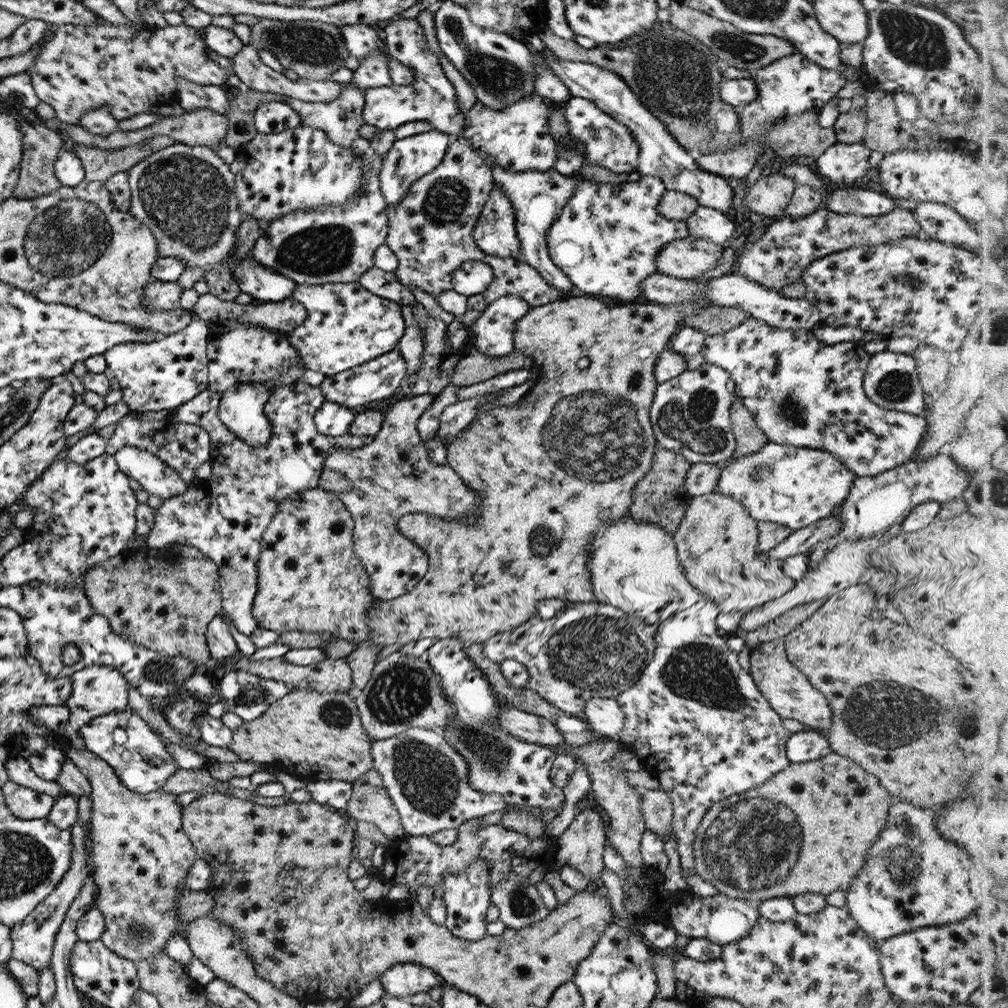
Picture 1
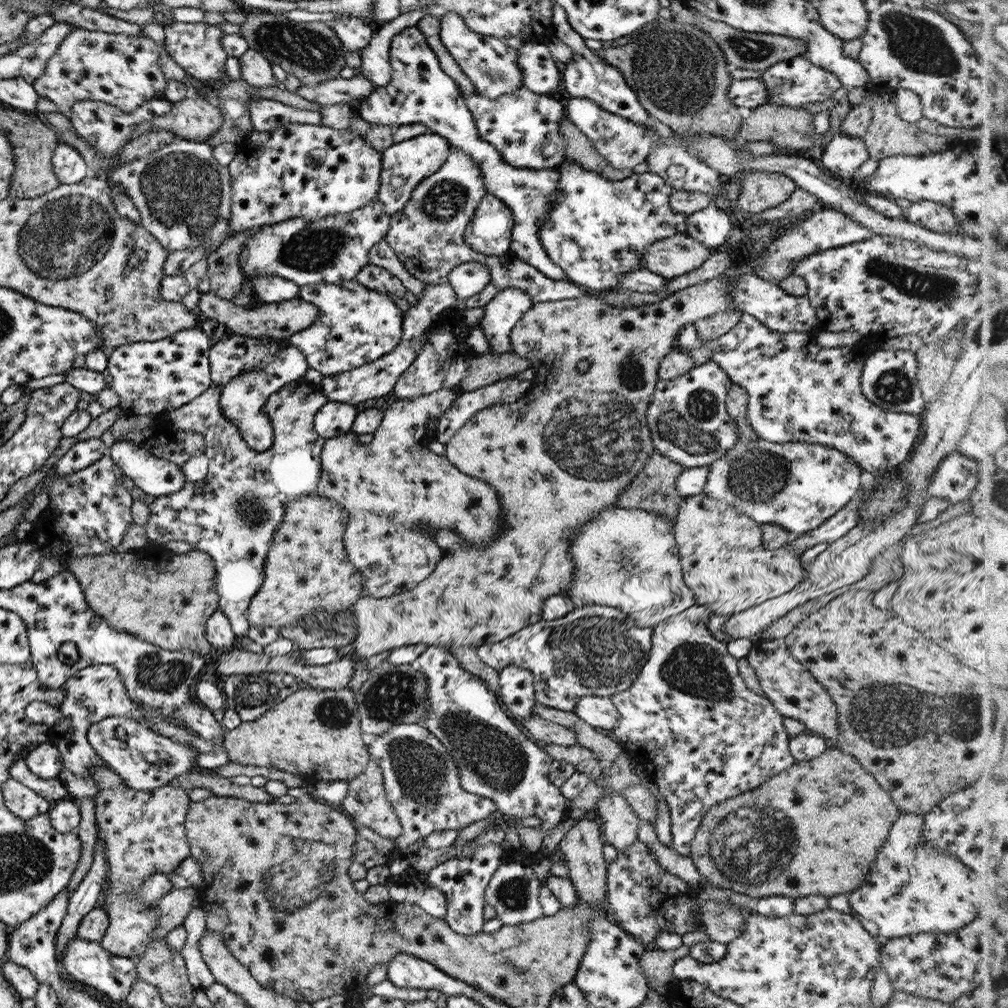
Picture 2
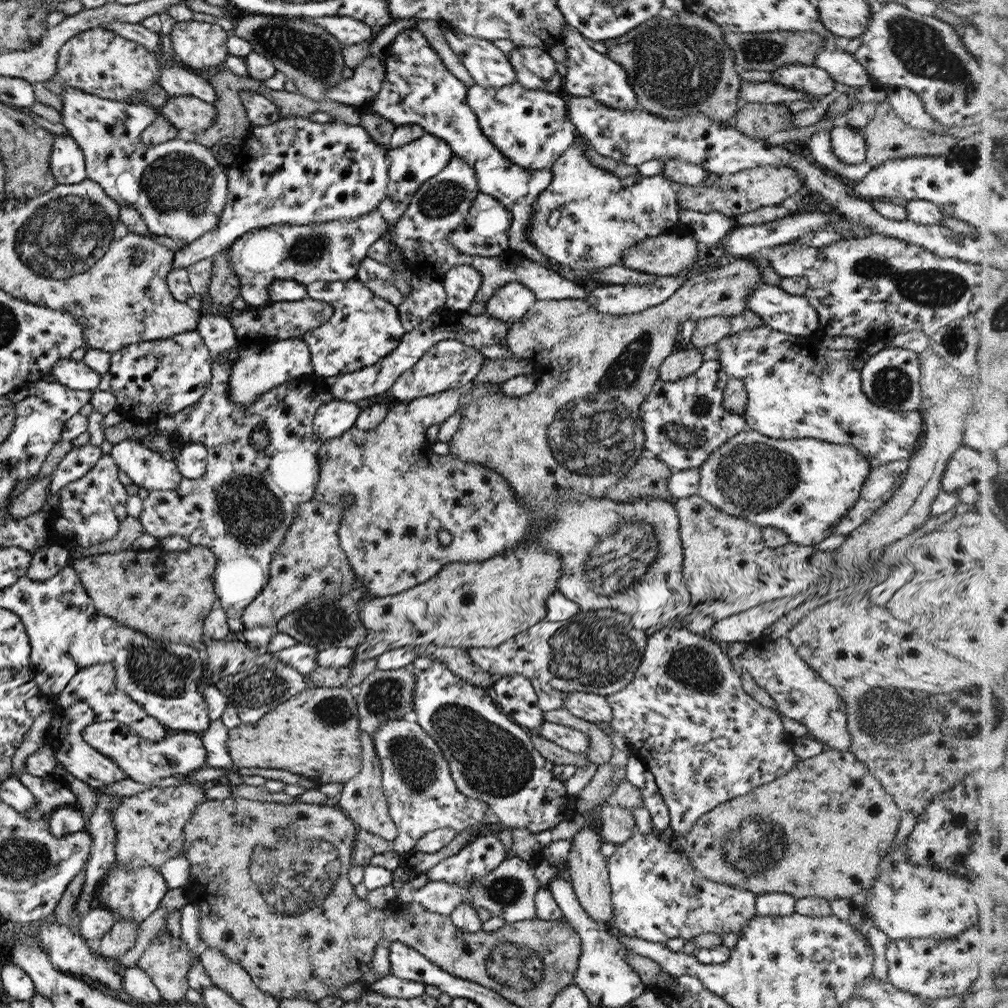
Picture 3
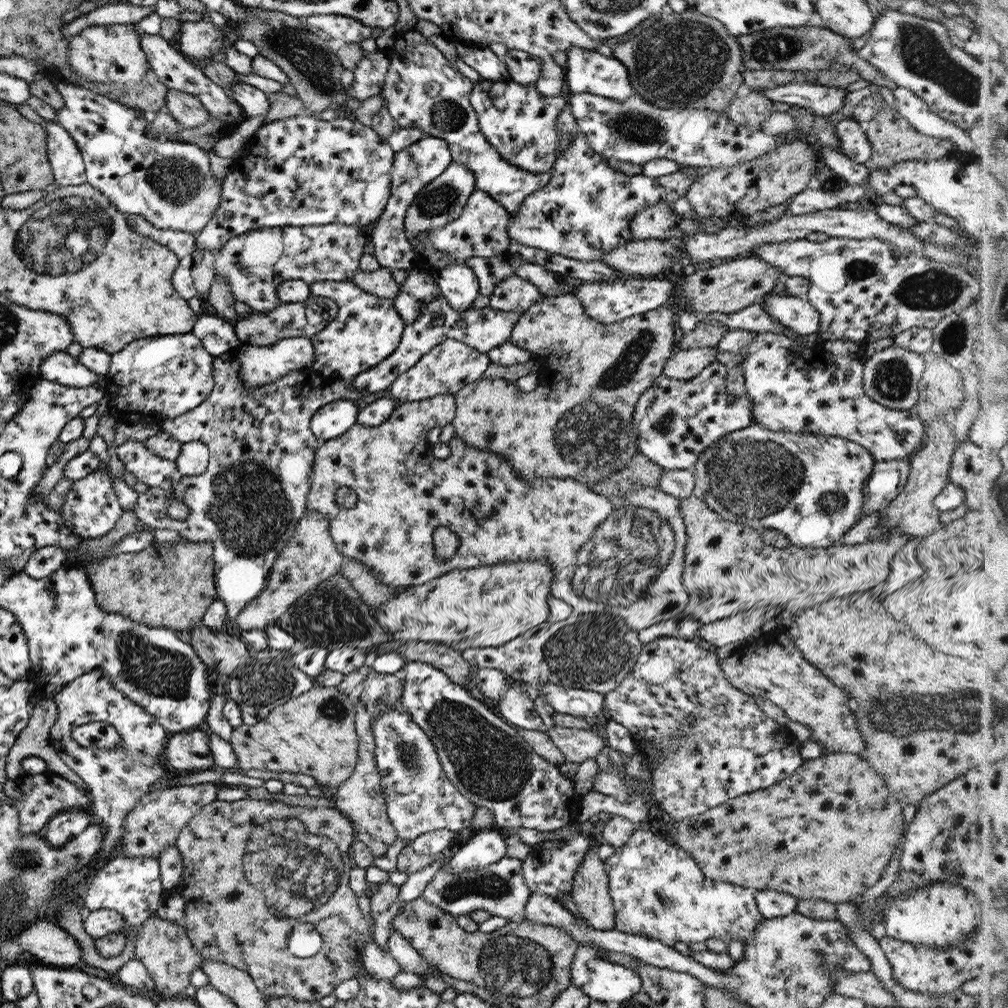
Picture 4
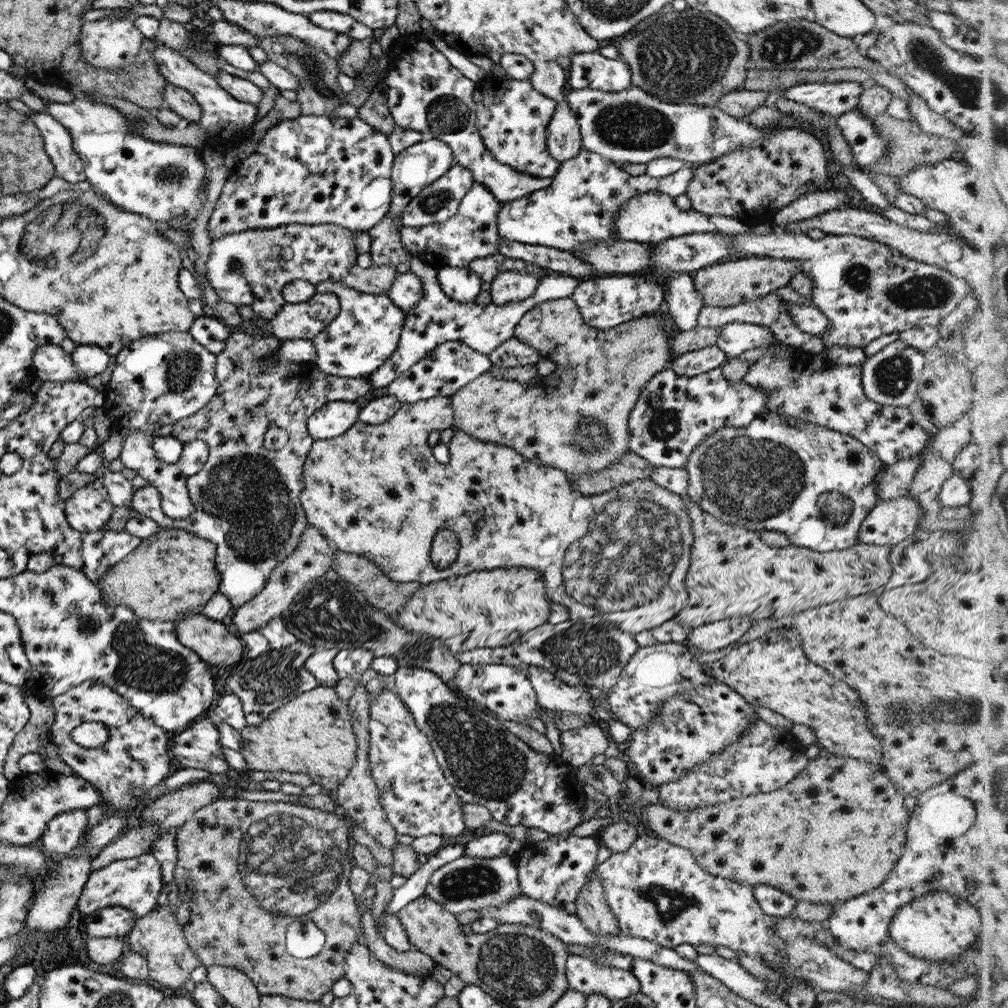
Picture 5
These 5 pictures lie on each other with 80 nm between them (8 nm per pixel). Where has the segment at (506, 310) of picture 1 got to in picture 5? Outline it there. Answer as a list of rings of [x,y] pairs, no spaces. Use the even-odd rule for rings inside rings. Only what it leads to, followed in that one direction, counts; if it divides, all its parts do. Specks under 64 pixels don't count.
[[[507,270],[495,276],[487,290],[491,294],[491,303],[501,306],[525,300],[535,293],[539,280],[532,274]]]

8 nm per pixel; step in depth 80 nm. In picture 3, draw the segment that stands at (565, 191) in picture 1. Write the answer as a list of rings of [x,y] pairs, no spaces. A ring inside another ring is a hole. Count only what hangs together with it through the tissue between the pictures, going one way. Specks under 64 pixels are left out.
[[[413,27],[404,29],[394,36],[389,45],[390,54],[385,58],[384,79],[377,94],[369,100],[370,112],[388,120],[395,127],[419,125],[427,134],[444,140],[452,154],[462,158],[475,171],[478,192],[491,195],[509,211],[511,225],[508,249],[548,268],[545,264],[547,258],[527,242],[525,229],[529,227],[529,215],[532,214],[536,196],[549,186],[553,172],[550,169],[530,171],[510,163],[481,134],[475,113],[466,103],[468,88],[443,66],[435,49],[417,30]]]

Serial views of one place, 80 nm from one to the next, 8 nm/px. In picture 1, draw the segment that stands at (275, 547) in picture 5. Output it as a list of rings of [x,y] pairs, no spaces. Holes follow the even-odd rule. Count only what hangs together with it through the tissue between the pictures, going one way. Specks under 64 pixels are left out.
[[[301,378],[291,384],[284,384],[271,390],[264,404],[264,415],[272,427],[272,434],[264,447],[252,447],[242,442],[233,432],[229,432],[218,419],[220,393],[203,390],[185,404],[173,409],[173,419],[178,423],[200,426],[209,437],[209,458],[211,474],[206,479],[196,480],[189,485],[183,495],[170,497],[154,510],[153,527],[144,538],[145,545],[151,548],[167,548],[171,543],[185,544],[197,548],[201,554],[215,563],[218,572],[222,614],[229,617],[241,634],[249,635],[257,628],[257,621],[251,614],[252,600],[256,593],[257,559],[260,542],[265,527],[275,514],[277,504],[293,494],[318,486],[326,452],[334,446],[357,448],[369,444],[371,436],[346,435],[325,437],[316,431],[314,412],[323,404],[324,396],[319,387],[309,386]]]

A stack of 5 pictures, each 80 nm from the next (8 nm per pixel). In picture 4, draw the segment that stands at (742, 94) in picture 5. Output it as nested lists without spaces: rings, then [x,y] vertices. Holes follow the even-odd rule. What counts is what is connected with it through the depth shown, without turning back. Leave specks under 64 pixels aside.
[[[753,90],[746,96],[734,96],[724,110],[731,122],[759,130],[760,124],[772,112],[775,112],[775,108],[771,101]]]

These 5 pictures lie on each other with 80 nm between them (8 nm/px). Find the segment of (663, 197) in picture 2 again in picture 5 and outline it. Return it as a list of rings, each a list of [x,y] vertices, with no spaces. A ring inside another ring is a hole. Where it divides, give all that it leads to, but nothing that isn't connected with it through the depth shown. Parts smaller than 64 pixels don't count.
[[[583,147],[570,159],[560,162],[560,167],[551,177],[548,187],[530,192],[524,197],[518,198],[513,202],[502,204],[498,208],[497,214],[497,236],[503,241],[512,241],[520,244],[529,244],[546,248],[553,248],[567,253],[573,253],[577,245],[583,245],[583,242],[606,240],[612,238],[611,219],[619,209],[634,196],[642,192],[662,192],[671,198],[684,194],[687,185],[692,177],[692,168],[683,166],[673,174],[662,176],[661,178],[651,178],[643,173],[637,176],[631,176],[625,173],[619,165],[612,163],[598,154],[587,152]]]

